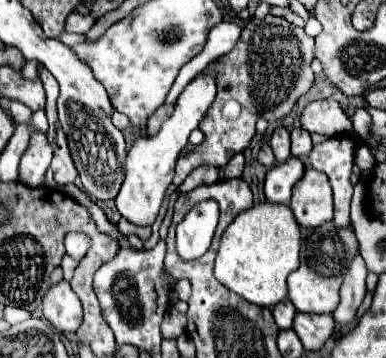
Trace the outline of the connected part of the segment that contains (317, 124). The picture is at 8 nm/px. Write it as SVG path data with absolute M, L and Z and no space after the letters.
M333 98L315 100L309 106L305 106L299 122L307 132L325 134L329 138L343 132L353 134L351 120L345 116L341 106Z

